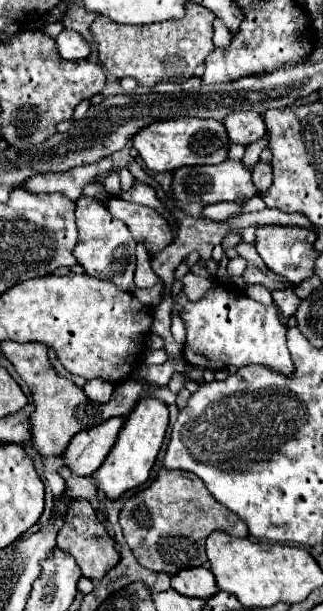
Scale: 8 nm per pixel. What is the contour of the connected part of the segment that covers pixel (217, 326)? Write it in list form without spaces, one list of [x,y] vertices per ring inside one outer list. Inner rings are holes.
[[[215,287],[203,299],[187,303],[181,311],[187,327],[187,341],[183,355],[191,367],[201,369],[227,369],[229,365],[245,367],[249,363],[267,365],[279,373],[291,373],[293,363],[287,351],[285,333],[279,311],[275,305],[263,305],[245,295],[245,291]]]

